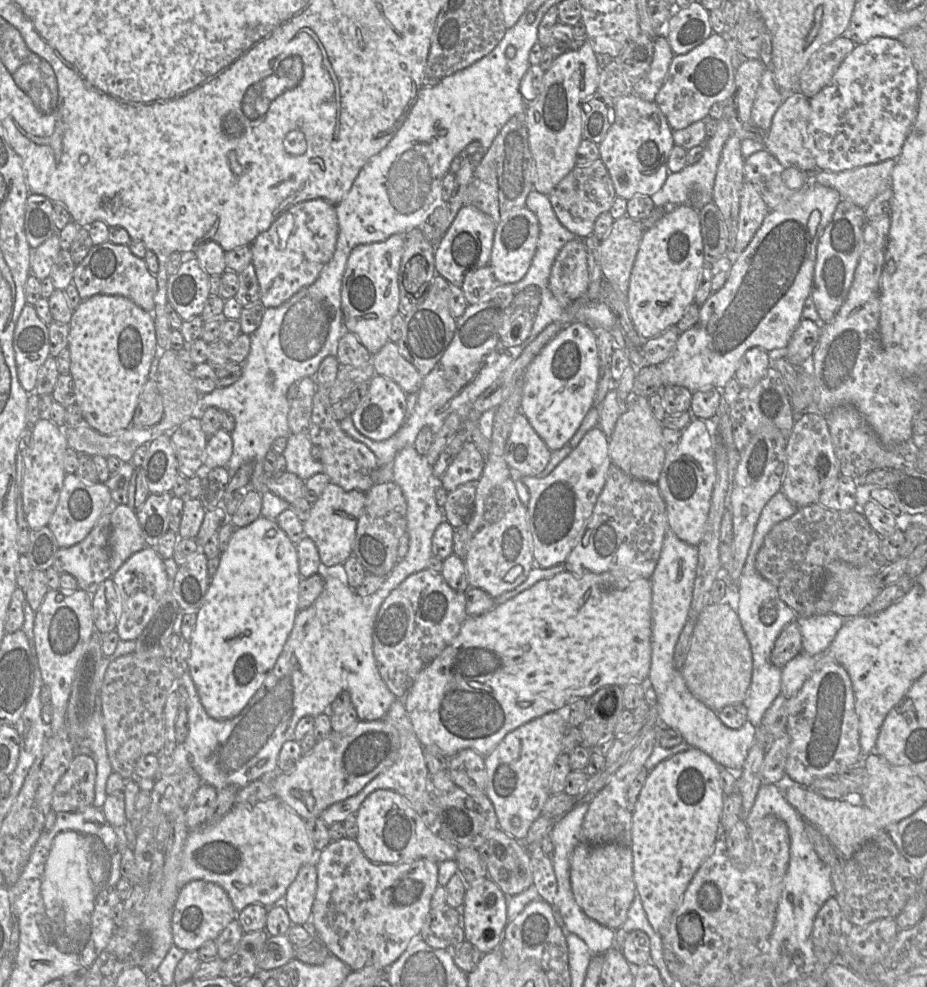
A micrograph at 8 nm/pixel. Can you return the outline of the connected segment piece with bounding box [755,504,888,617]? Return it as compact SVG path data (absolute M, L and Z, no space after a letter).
M810 504L799 508L790 518L772 527L757 553L755 568L763 578L777 588L780 598L796 612L797 616L810 617L816 615L815 602L825 579L826 568L834 560L841 560L857 567L869 567L876 572L888 564L881 553L881 537L870 526L862 511L843 512L819 504Z

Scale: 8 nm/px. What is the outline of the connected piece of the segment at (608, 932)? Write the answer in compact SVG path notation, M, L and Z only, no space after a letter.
M555 844L552 858L553 868L557 880L557 893L554 898L553 912L557 909L563 919L568 933L582 939L589 950L594 954L604 955L615 947L615 932L593 919L589 918L575 901L570 882L570 862L568 868L556 868Z

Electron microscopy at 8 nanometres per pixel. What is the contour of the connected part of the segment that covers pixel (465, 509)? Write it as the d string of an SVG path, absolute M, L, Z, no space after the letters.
M467 482L448 492L443 506L445 521L454 529L466 527L473 511L476 482Z

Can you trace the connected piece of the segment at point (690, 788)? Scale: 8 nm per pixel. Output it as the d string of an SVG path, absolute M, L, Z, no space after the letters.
M695 747L661 761L648 773L632 812L633 880L646 917L660 936L666 933L670 919L679 907L694 874L714 852L715 842L719 837L724 796L720 786L719 765Z

